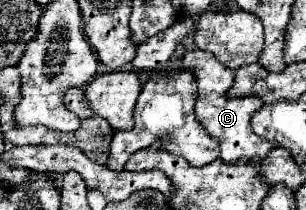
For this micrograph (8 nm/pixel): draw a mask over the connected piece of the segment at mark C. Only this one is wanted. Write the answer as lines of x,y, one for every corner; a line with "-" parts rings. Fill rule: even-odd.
199,48
187,50
181,58
181,70
189,70
195,76
197,82
197,98
195,98
195,116
201,122
201,126
207,130
207,134
215,136
221,144
221,160
227,164
237,164
241,158
247,158
249,162
261,164
265,160
267,152
273,148
267,140
261,140
253,130
251,130
251,114
257,112
263,102
257,96
246,96
242,98
227,98
225,92
233,84
233,70
225,68
211,56
211,52
203,52

